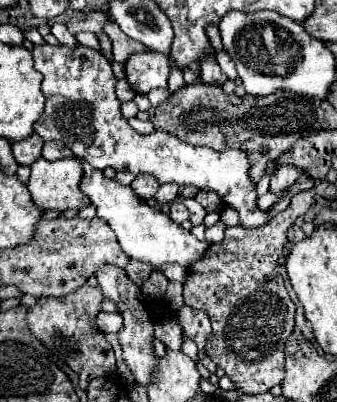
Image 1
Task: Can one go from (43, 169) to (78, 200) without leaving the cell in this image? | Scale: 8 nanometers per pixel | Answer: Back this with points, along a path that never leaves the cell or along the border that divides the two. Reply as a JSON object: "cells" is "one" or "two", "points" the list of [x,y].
{"cells":"one","points":[[44,176],[61,186],[72,198]]}

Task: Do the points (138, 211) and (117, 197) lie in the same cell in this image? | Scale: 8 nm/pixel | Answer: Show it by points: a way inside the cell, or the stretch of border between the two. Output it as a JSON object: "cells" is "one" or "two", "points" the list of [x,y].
{"cells":"one","points":[[126,209]]}

